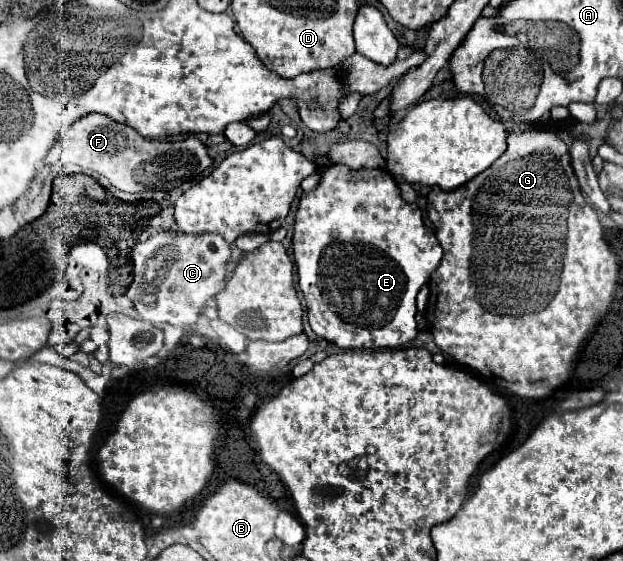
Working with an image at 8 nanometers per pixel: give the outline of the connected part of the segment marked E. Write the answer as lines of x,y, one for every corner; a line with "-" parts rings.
332,163
326,167
320,167
320,183
316,189
312,189
310,193
302,193
298,209
296,209
296,217
294,217
294,237
292,237
292,245
294,245
294,261
296,261
296,275
298,275
298,287
304,295
306,301
306,311
308,311
308,321
312,331
334,343
340,349
394,349
394,347
404,347
406,343
410,343
416,337
416,295
420,291
420,287
424,283
428,283
432,271
436,271
436,267
440,265
442,259
442,247
434,235
434,231
424,225
422,219
422,211
416,207
416,203
408,203
402,199
402,193
396,185
396,181
392,179
392,175
386,169
350,169
348,165
342,163

